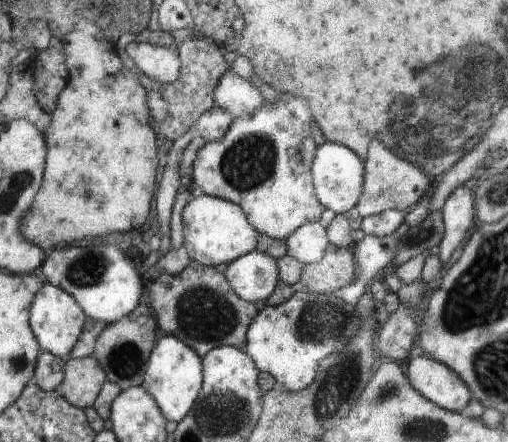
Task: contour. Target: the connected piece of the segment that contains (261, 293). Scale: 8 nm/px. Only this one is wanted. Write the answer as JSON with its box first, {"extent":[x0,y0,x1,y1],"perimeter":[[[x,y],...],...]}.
{"extent":[225,249,280,302],"perimeter":[[[256,249],[230,262],[225,276],[238,297],[249,302],[264,301],[273,295],[280,281],[280,268],[273,256]]]}

